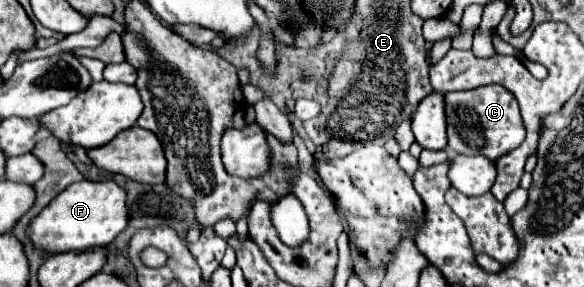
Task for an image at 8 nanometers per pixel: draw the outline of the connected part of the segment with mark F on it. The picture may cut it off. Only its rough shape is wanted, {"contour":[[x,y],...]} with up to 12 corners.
{"contour":[[114,181],[66,187],[30,223],[48,253],[108,245],[130,221]]}

